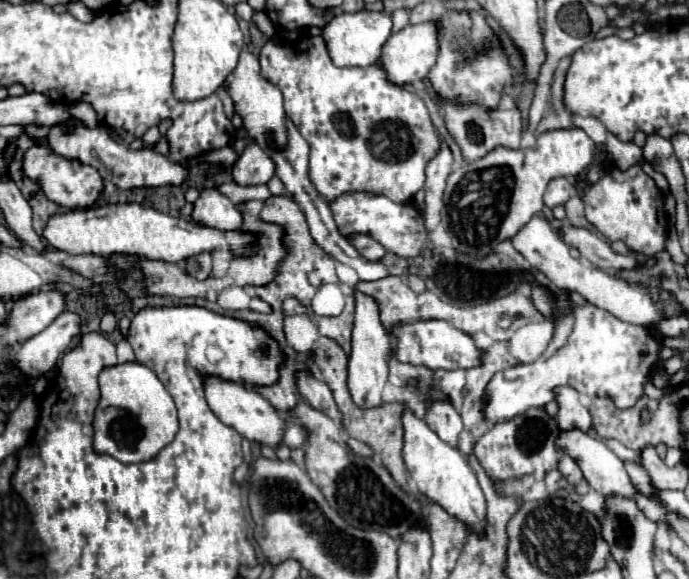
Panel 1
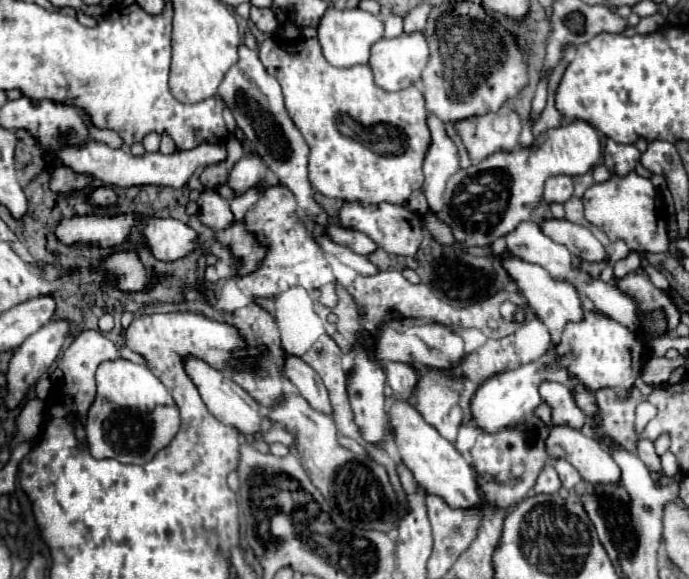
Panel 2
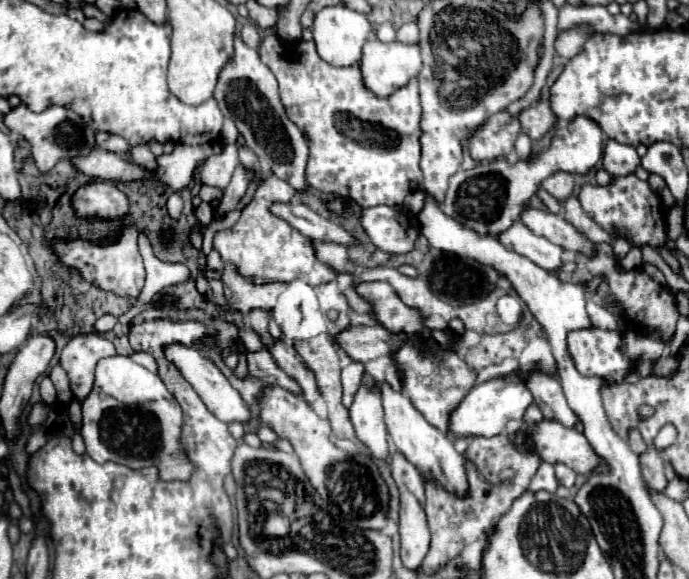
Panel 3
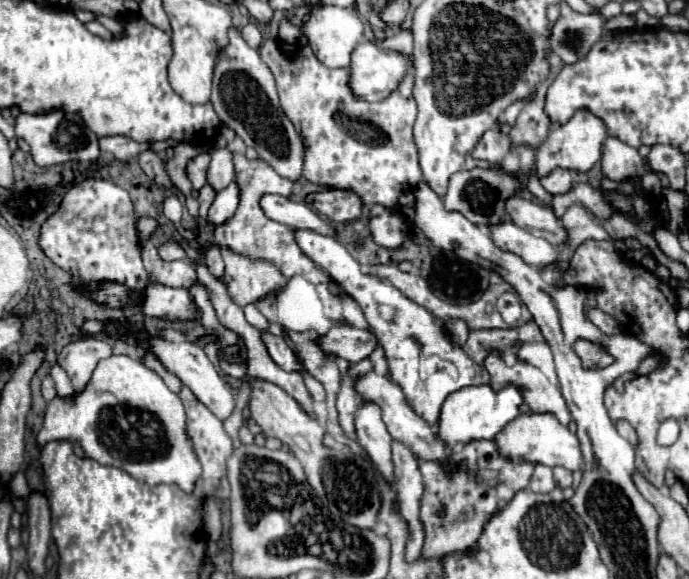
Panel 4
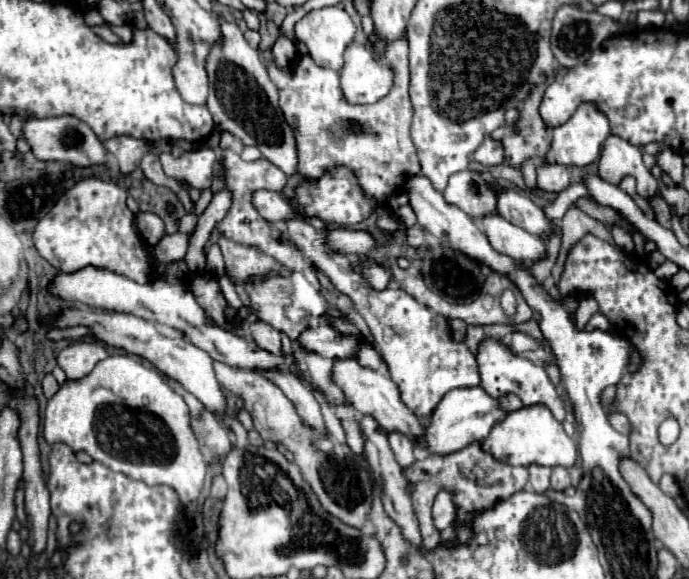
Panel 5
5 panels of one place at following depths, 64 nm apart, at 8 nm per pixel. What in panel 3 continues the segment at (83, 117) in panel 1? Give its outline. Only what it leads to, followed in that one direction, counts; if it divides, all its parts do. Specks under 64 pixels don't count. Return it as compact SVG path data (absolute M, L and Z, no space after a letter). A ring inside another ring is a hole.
M97 132L95 140L98 147L118 154L128 152L132 148L121 136L106 132Z

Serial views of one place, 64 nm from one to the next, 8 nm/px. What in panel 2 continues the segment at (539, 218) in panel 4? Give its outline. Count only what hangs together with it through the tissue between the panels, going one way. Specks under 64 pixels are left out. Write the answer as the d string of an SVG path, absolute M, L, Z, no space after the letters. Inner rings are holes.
M544 218L538 220L538 224L548 238L556 240L556 244L564 244L574 256L588 262L600 262L606 258L606 248L586 228L556 218Z

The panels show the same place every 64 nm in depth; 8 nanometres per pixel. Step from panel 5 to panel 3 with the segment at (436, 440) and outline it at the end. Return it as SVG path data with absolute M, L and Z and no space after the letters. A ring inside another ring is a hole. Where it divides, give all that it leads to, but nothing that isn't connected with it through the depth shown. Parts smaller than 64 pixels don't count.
M508 374L504 378L494 378L484 384L476 384L464 400L448 416L448 434L454 438L468 436L496 436L502 434L510 420L522 420L524 410L532 404L532 394L524 386L524 374Z

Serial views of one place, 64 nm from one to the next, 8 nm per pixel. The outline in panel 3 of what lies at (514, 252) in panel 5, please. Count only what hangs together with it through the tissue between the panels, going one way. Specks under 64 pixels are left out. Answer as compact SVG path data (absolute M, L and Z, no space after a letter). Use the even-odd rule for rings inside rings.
M516 222L512 224L512 228L500 232L498 240L500 244L504 244L504 248L514 250L520 256L526 256L544 270L554 272L562 266L562 258L560 258L562 248L552 244L544 236L534 236L522 222Z

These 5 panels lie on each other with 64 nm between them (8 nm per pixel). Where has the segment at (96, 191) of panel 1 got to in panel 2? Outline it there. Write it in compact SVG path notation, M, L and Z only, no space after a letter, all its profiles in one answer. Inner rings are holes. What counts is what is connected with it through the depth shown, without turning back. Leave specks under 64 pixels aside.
M60 166L56 170L52 170L52 180L50 180L50 188L54 192L72 192L72 190L84 190L86 186L92 186L92 178L84 176L84 174L76 174L74 170Z

